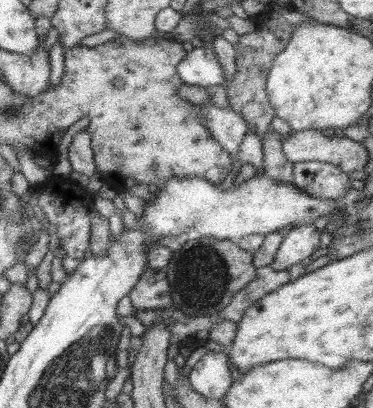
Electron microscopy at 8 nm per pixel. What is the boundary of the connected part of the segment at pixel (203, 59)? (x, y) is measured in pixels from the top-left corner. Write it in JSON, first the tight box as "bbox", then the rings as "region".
{"bbox":[177,47,225,87],"region":[[[206,47],[189,52],[177,68],[184,83],[198,87],[221,86],[225,82],[225,69],[216,53]]]}

